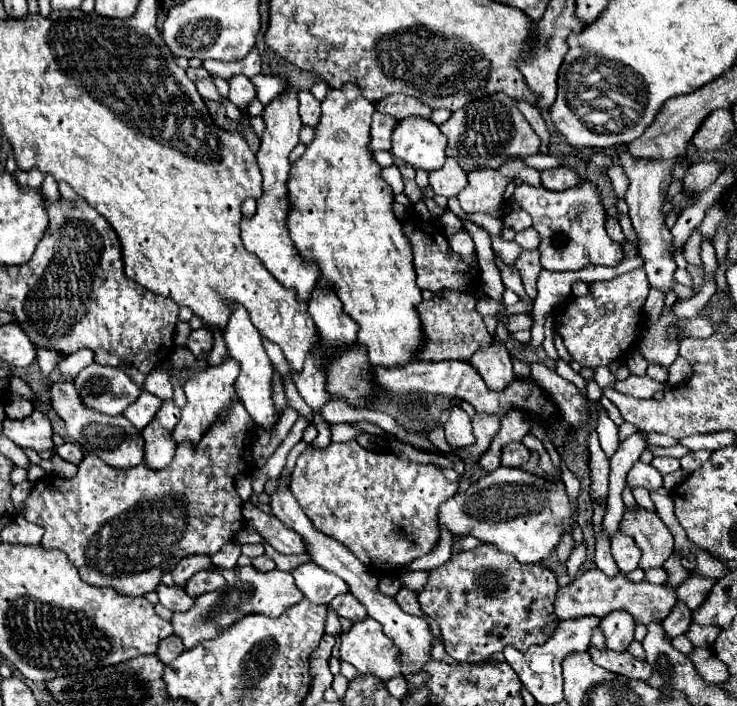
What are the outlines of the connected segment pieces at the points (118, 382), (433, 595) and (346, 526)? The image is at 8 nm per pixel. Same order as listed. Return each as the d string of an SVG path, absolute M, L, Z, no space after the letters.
M92 363L80 375L84 377L76 377L74 385L81 398L84 395L84 403L108 415L124 413L142 393L142 387L118 367Z
M478 545L476 549L458 553L450 557L444 565L432 569L428 573L424 589L418 593L418 603L420 609L440 625L442 643L450 657L460 663L480 663L490 655L500 653L504 647L526 651L532 645L546 643L554 635L558 623L554 615L556 591L556 577L544 565L524 565L518 563L514 555L502 553L492 545Z
M356 441L330 443L324 449L308 445L308 449L298 457L290 481L292 493L314 527L346 545L376 577L394 573L400 565L430 553L438 545L438 507L458 491L458 485L458 481L448 481L434 465L402 461L394 453L372 453L362 449Z

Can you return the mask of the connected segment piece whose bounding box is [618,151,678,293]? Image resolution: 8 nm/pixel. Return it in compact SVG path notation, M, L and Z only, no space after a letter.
M618 151L620 153L620 163L630 177L630 187L626 193L626 203L630 207L630 219L632 225L640 237L640 255L644 257L644 271L648 275L648 281L652 287L660 289L662 293L672 291L672 281L674 281L674 271L676 263L672 255L668 253L672 235L664 227L664 215L662 215L662 203L666 201L666 189L672 183L672 167L676 165L678 159L668 159L668 161L640 161L632 159L628 151Z

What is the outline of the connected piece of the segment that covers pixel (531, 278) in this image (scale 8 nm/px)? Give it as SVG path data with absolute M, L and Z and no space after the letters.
M522 251L516 259L516 269L522 277L522 285L524 285L524 291L528 293L528 297L536 297L536 279L538 279L538 273L540 273L540 253L538 251Z

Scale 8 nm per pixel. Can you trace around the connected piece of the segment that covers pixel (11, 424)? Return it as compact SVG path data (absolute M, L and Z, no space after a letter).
M34 409L32 415L28 415L22 421L4 421L4 435L12 439L22 449L34 449L34 451L54 451L52 443L52 425L50 419Z

